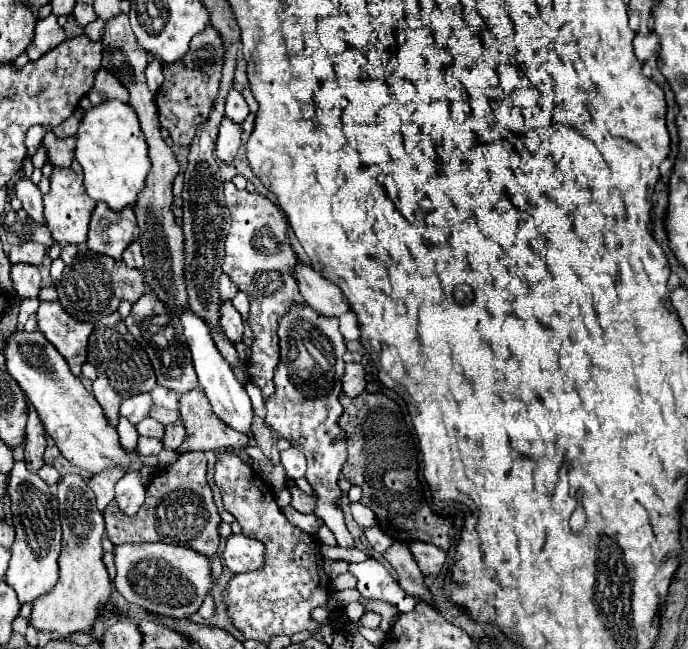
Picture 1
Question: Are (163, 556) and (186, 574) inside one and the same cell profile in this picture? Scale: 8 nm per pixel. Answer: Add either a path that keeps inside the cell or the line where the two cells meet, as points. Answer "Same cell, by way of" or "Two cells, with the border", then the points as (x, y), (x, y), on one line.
Same cell, by way of (177, 563)

